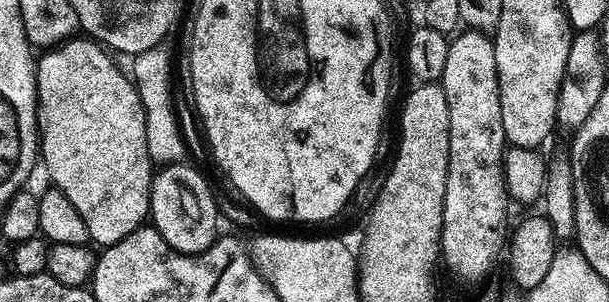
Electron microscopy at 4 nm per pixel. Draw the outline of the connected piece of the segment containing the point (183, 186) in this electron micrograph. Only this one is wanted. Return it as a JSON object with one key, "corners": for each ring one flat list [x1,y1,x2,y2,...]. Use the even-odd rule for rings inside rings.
{"corners":[[188,162,171,163,162,166,154,174,153,184,149,187,149,214,151,226,161,234,161,239,167,241,171,249,175,249,184,255,198,255,199,252,207,250,218,238,217,217,219,219,219,203,213,200,213,191,209,183,193,167,188,167]]}

